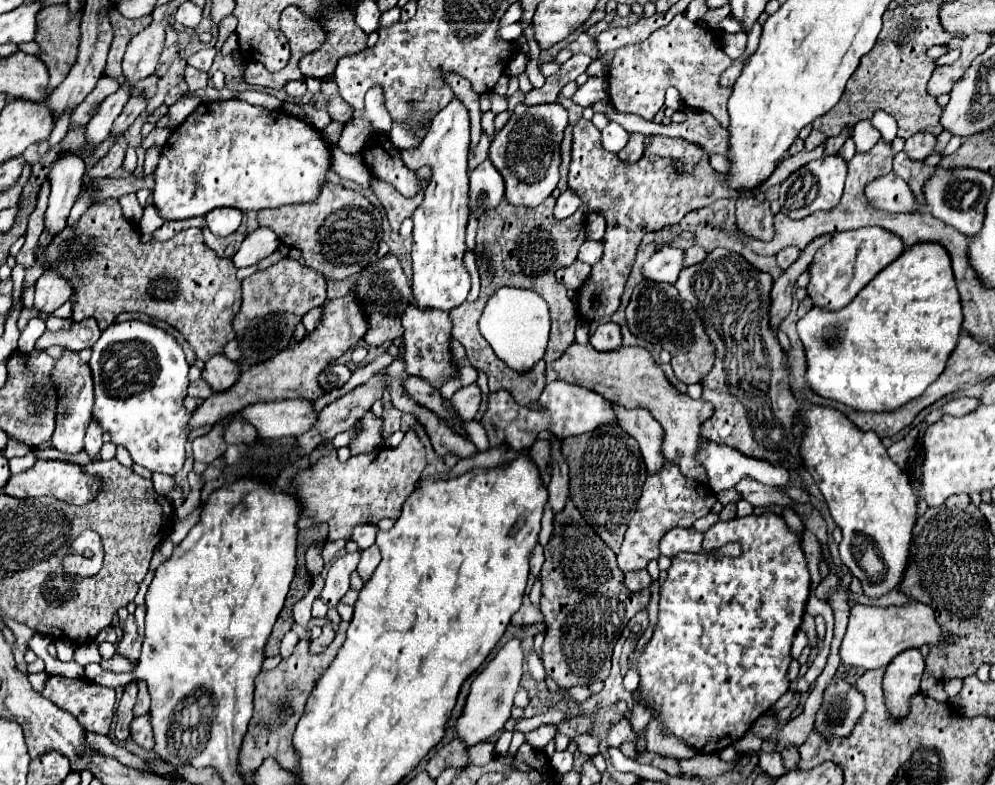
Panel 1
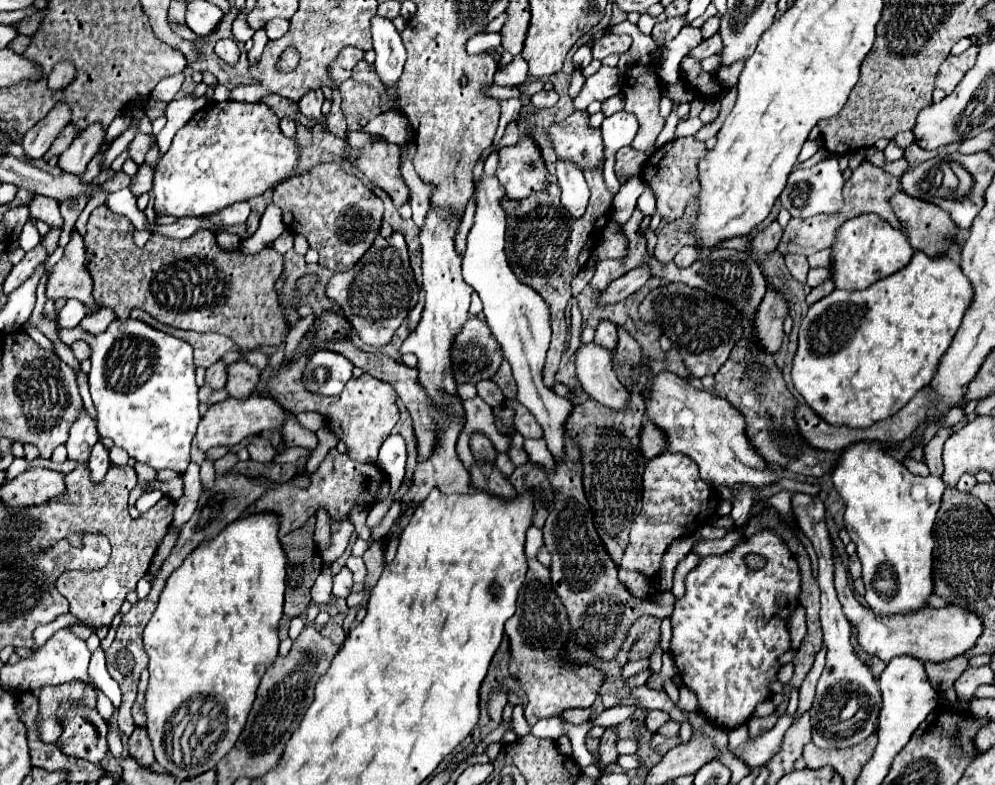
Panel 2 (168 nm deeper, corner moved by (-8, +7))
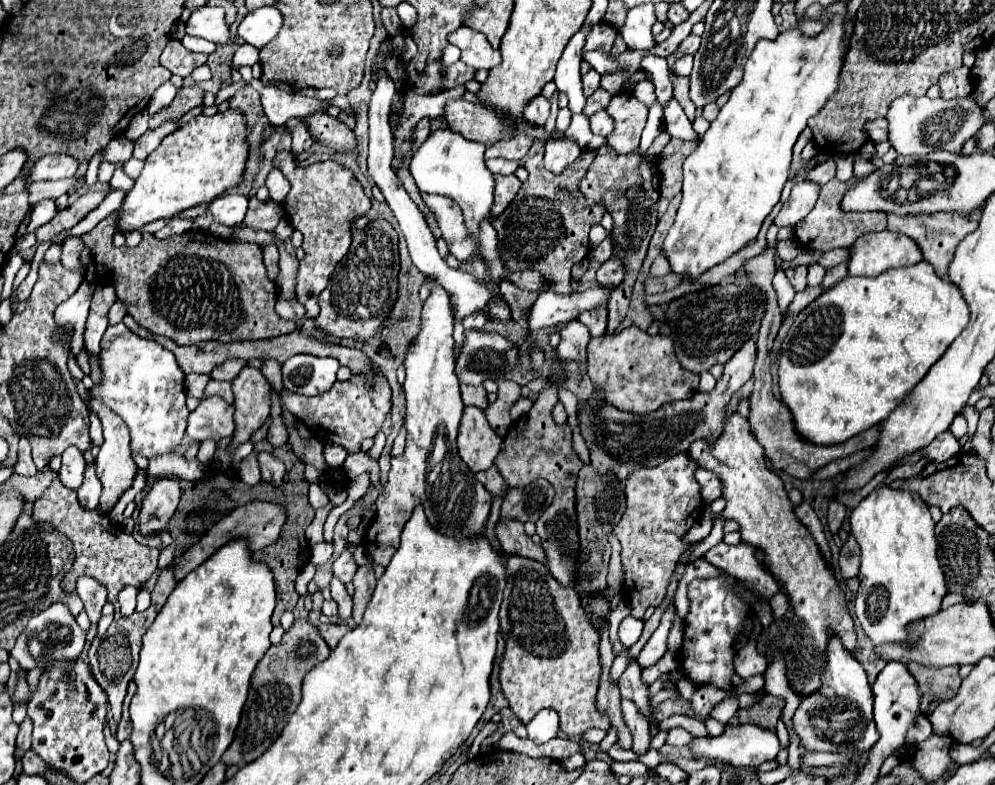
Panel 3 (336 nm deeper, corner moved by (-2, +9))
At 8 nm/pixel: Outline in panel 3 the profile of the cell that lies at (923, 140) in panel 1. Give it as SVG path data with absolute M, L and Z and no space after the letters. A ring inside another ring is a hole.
M874 119L864 125L864 133L870 141L884 141L886 139L886 119Z

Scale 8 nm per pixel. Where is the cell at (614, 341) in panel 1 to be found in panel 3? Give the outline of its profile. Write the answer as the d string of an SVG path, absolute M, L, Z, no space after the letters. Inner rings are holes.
M598 305L598 307L590 309L590 311L580 313L578 321L588 327L588 331L590 331L592 337L600 337L606 331L606 317L608 317L606 305Z

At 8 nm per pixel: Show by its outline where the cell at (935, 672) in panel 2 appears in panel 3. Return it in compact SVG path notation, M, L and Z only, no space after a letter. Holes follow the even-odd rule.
M910 661L908 671L914 675L918 689L922 693L920 699L920 713L930 715L940 703L952 699L962 683L962 677L958 673L958 665L954 667L922 667L914 661Z

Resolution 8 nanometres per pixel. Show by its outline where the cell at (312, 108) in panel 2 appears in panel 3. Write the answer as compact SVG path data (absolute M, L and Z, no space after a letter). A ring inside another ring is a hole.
M300 117L290 119L286 125L292 129L292 153L298 157L304 151L308 151L314 141L312 141L310 131L306 129L306 125L302 125L302 119Z

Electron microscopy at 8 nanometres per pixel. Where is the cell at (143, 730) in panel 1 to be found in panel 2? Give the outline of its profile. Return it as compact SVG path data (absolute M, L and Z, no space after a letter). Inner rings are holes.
M136 727L134 733L130 735L130 755L138 759L140 765L150 767L154 763L154 751L152 751L152 741L148 737L148 731L144 727Z

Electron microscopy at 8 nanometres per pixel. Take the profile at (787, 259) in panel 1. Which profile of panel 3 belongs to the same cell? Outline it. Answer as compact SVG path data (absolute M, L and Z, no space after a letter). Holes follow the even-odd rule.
M804 265L786 271L786 277L790 279L790 283L792 283L792 287L796 291L804 291L806 289L806 273L808 273L808 269Z

